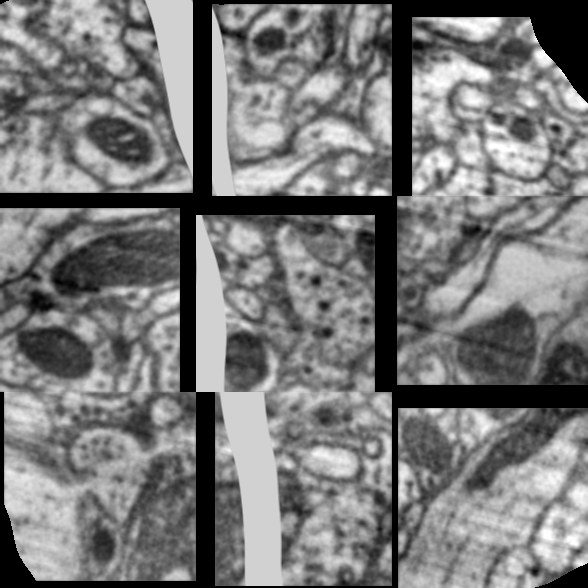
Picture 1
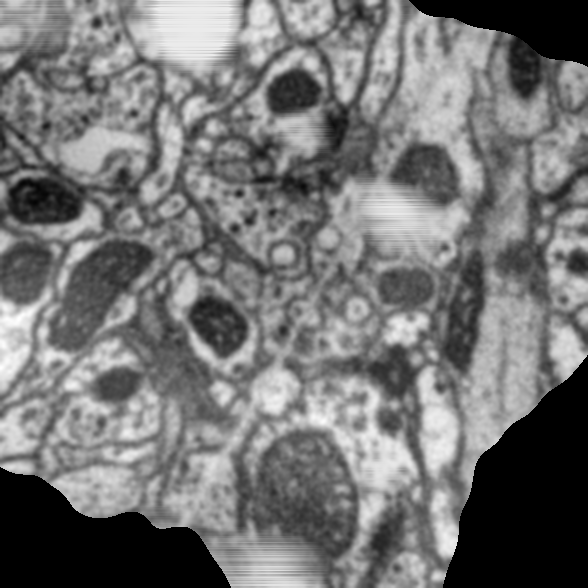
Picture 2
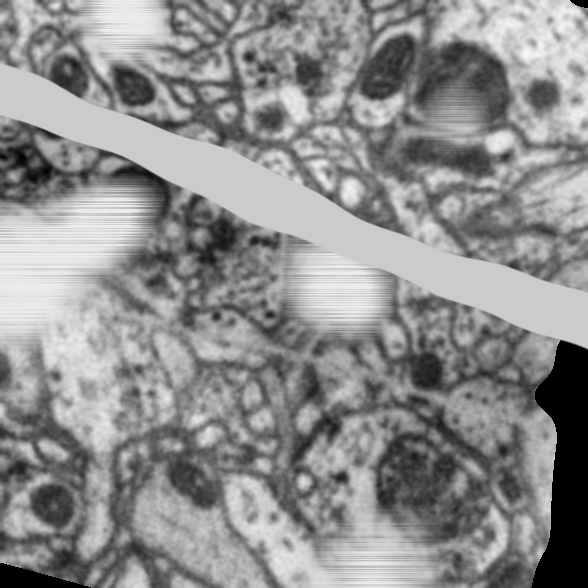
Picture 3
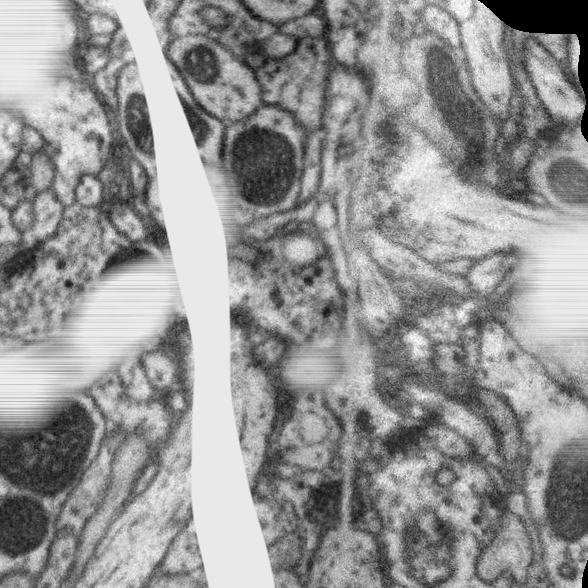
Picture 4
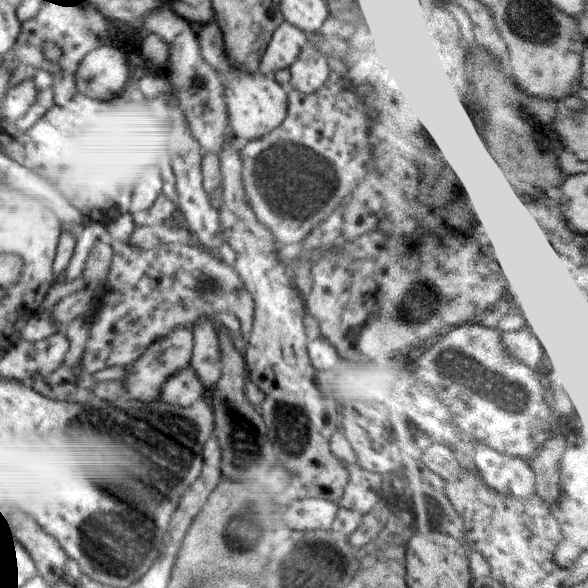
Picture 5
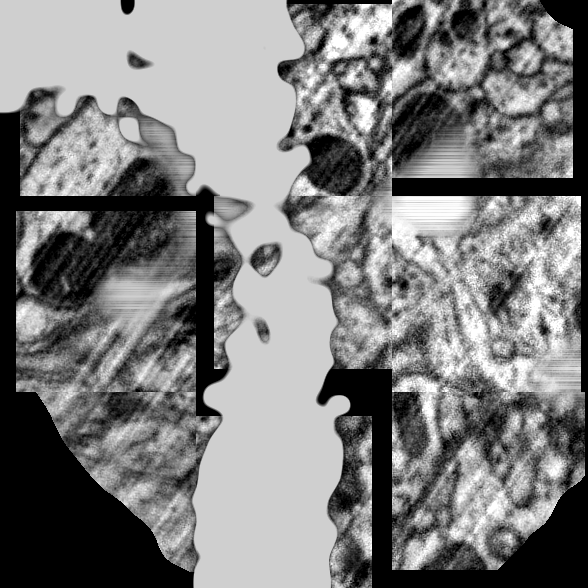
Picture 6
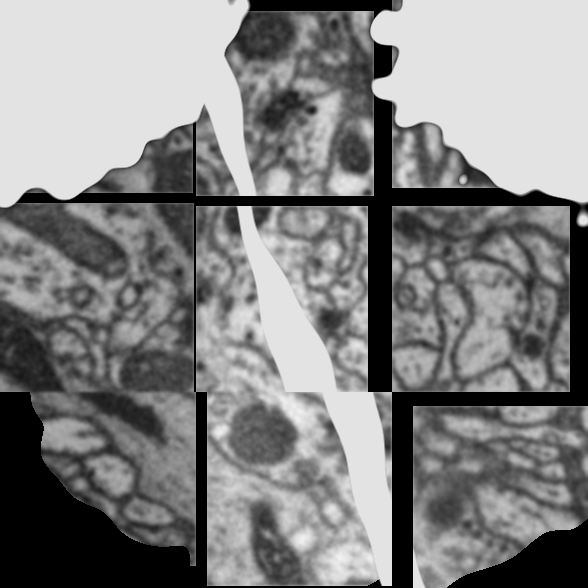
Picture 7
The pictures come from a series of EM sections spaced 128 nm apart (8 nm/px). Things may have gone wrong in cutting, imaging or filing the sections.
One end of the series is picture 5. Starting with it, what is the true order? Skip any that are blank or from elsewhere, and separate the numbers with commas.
5, 6, 4, 3, 2, 1, 7

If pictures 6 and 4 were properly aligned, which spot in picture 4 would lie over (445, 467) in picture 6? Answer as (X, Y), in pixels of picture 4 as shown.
(500, 404)

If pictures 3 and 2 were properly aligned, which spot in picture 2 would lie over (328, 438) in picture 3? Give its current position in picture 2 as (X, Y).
(335, 402)

